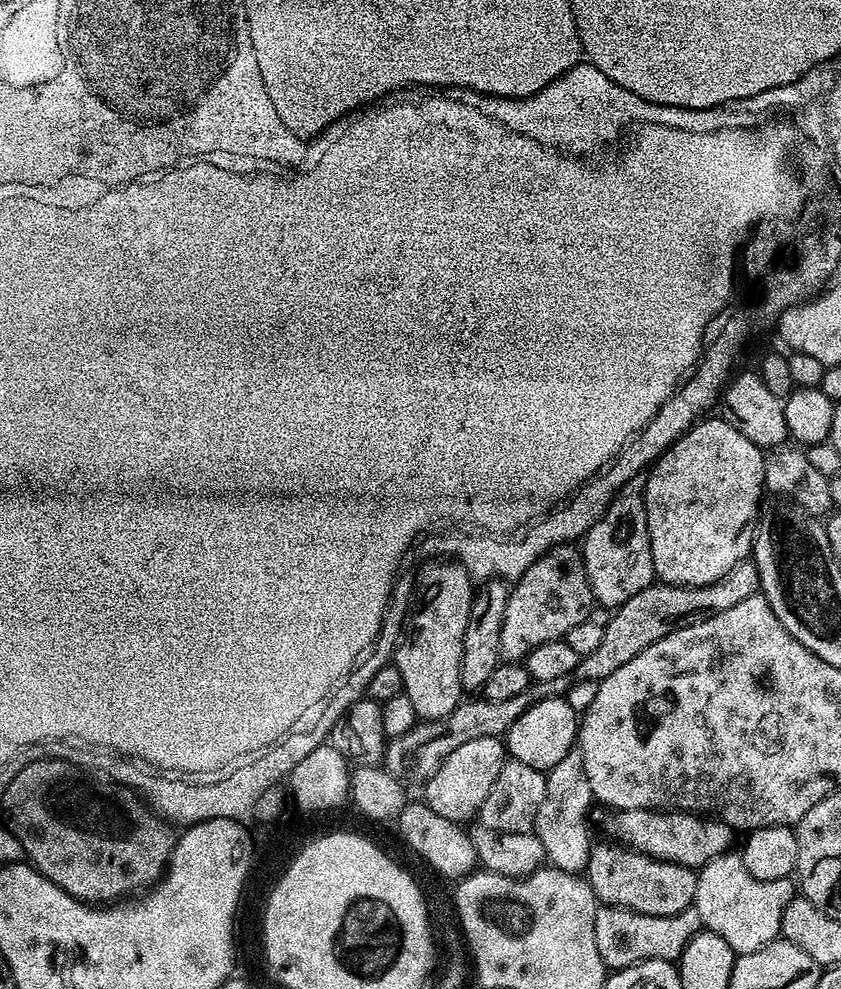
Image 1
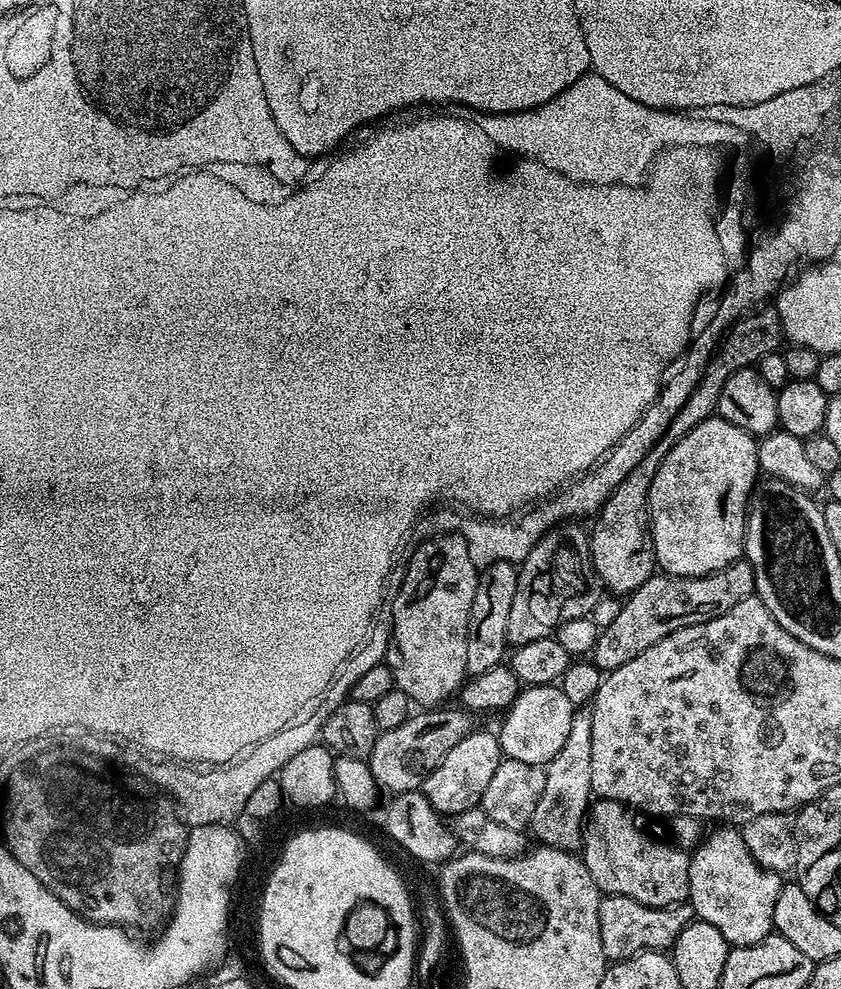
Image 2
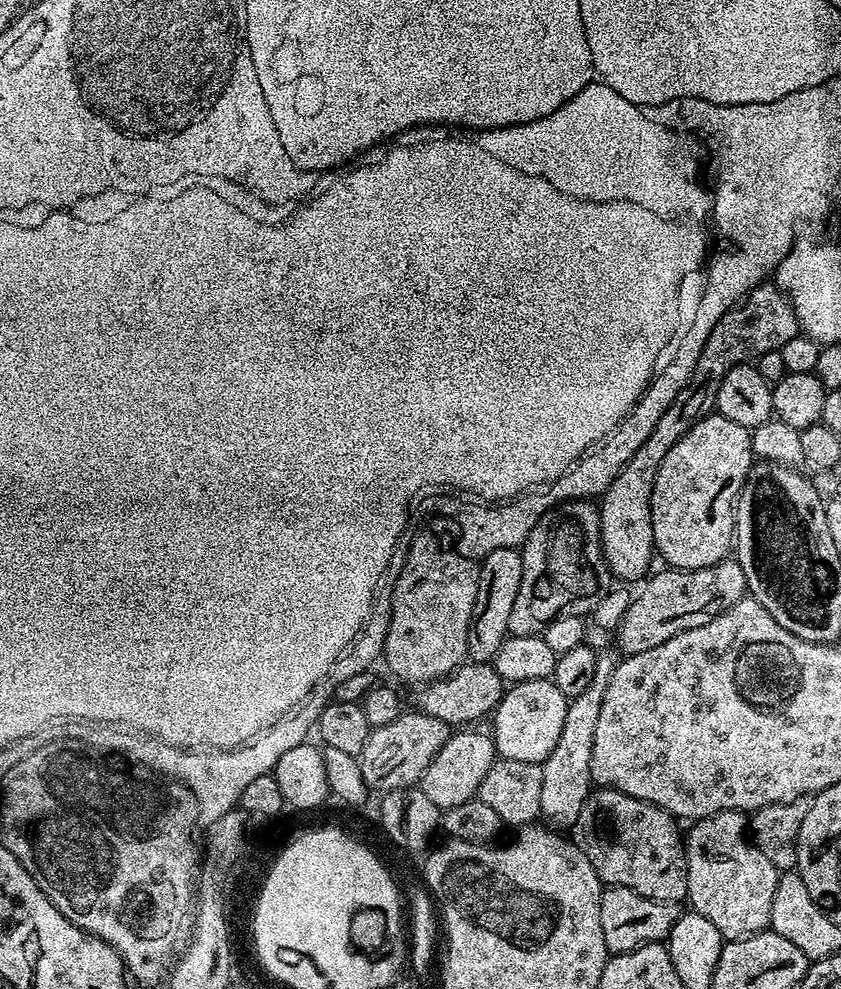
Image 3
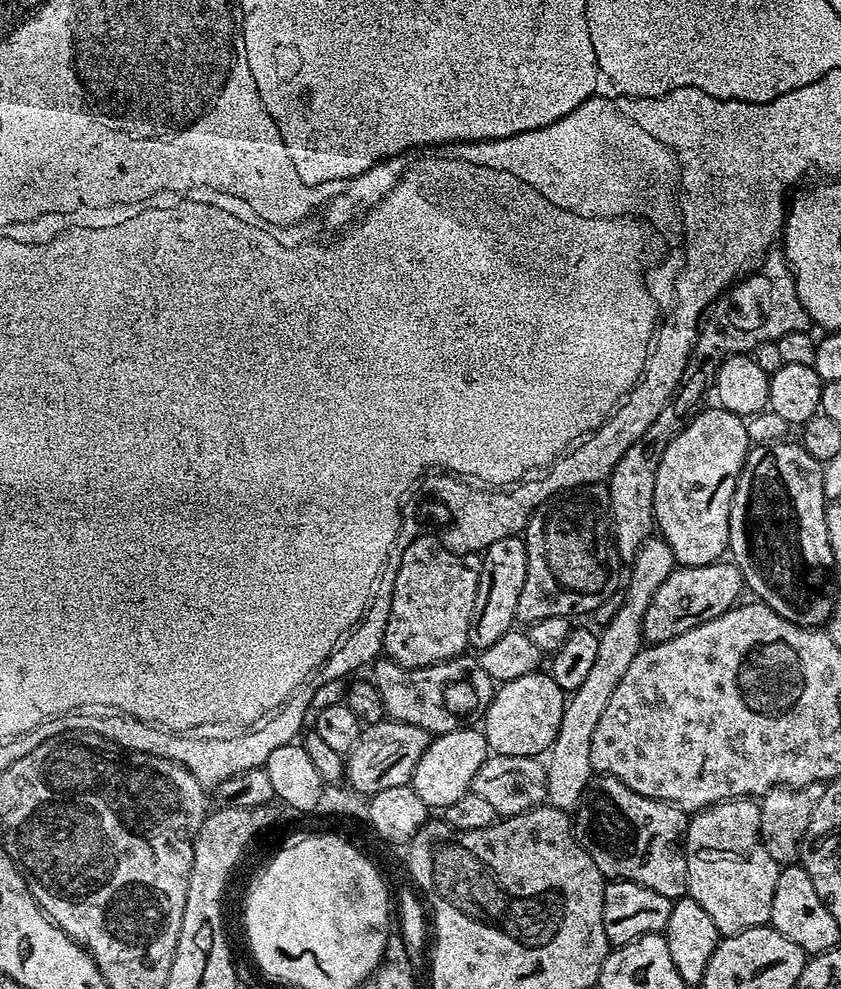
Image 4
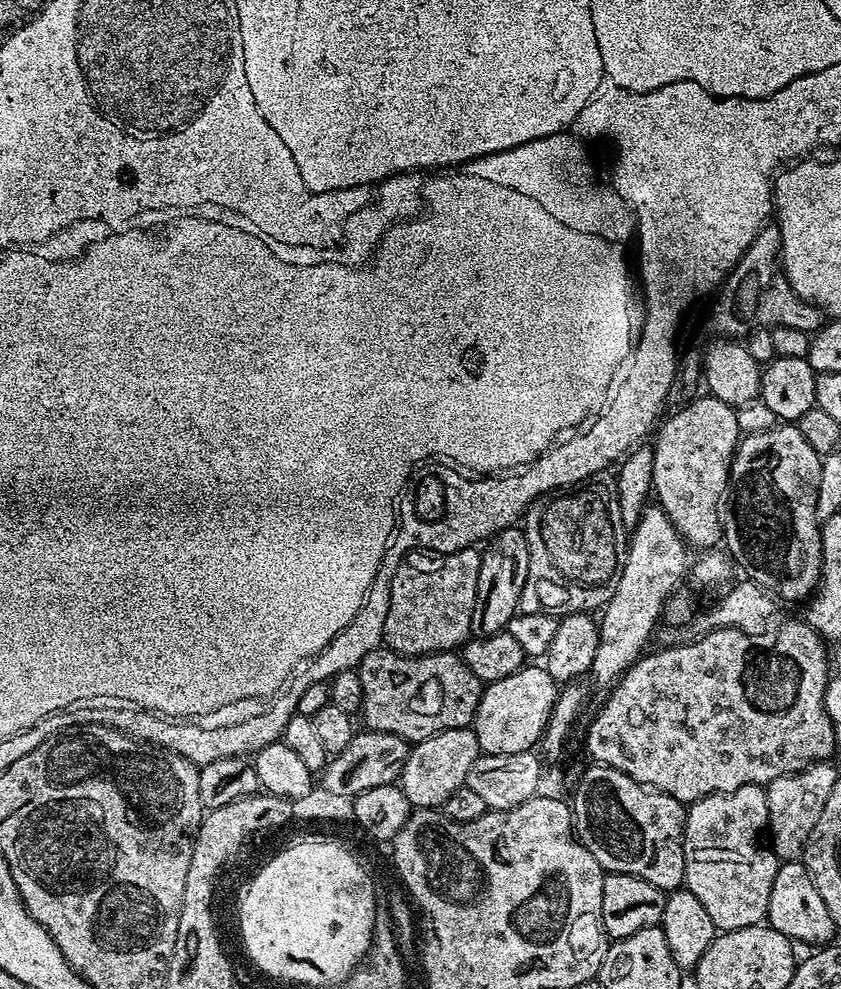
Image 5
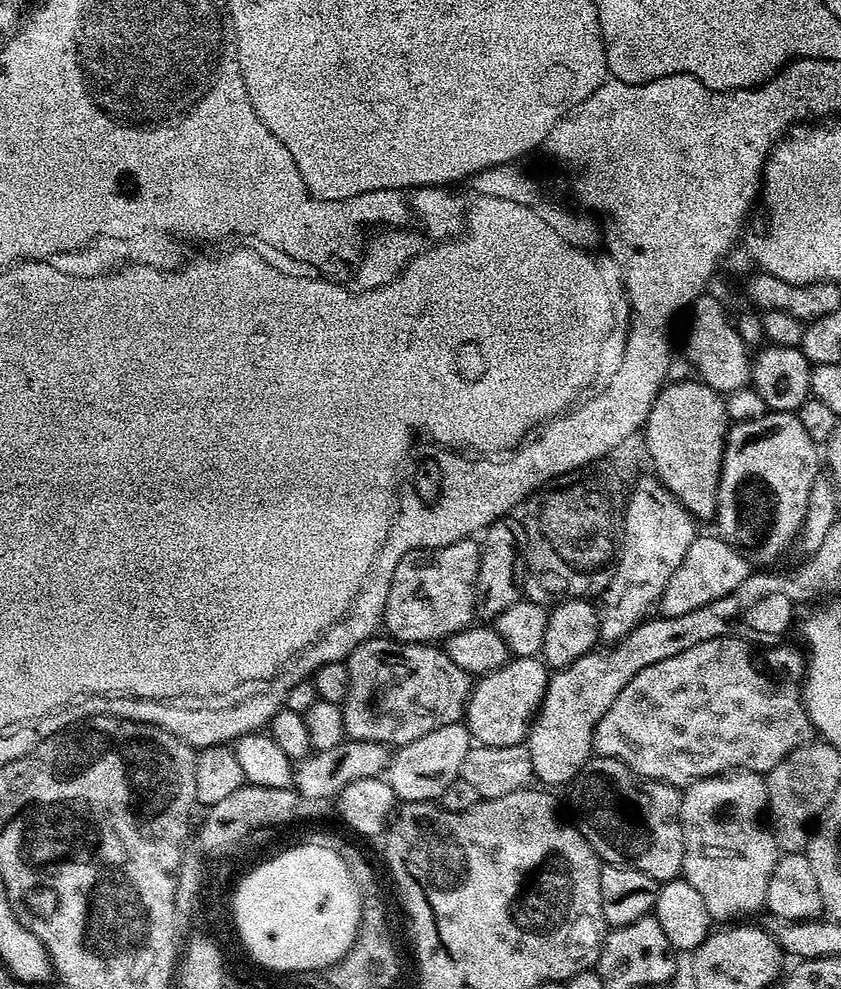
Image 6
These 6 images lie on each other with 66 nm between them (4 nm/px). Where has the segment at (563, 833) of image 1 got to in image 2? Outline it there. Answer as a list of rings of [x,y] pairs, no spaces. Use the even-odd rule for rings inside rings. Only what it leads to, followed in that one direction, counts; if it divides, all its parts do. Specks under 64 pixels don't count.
[[[573,711],[570,734],[558,754],[544,768],[546,786],[538,806],[534,806],[534,818],[530,825],[533,837],[537,836],[541,845],[561,850],[576,850],[581,847],[584,822],[588,815],[590,801],[594,793],[590,782],[590,722],[591,711]]]

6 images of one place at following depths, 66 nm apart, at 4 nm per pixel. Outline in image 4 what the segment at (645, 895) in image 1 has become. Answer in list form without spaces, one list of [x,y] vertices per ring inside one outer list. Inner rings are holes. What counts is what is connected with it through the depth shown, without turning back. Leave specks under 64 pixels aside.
[[[593,775],[574,812],[576,839],[609,881],[638,882],[674,902],[688,896],[684,834],[689,813],[670,802],[646,798],[613,776]]]

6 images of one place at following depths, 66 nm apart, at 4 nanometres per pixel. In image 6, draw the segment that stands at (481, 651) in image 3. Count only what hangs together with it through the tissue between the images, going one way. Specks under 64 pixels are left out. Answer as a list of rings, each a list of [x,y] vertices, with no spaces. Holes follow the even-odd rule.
[[[512,519],[495,520],[482,533],[474,613],[475,617],[482,622],[494,622],[502,614],[502,611],[509,609],[525,595],[524,581],[528,570],[528,539],[523,523],[519,519]]]

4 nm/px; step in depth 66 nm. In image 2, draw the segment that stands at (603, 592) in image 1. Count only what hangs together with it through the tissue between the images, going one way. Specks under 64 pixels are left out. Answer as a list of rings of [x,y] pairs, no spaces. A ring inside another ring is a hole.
[[[764,306],[759,310],[749,311],[738,320],[733,320],[728,326],[716,351],[712,353],[712,359],[704,367],[700,380],[696,383],[696,389],[686,398],[682,410],[674,414],[670,426],[650,446],[646,458],[618,482],[618,486],[606,498],[606,502],[595,513],[596,525],[590,528],[590,550],[592,551],[592,565],[596,571],[596,578],[605,589],[617,592],[620,598],[627,597],[629,592],[638,590],[642,582],[646,582],[657,571],[656,555],[652,545],[652,529],[648,522],[648,495],[650,494],[650,482],[654,482],[654,474],[658,474],[658,466],[666,454],[680,439],[694,426],[702,421],[709,420],[716,412],[718,406],[718,394],[722,394],[722,386],[726,386],[726,378],[743,368],[759,365],[766,354],[781,351],[784,331],[780,325],[780,319],[775,307]]]

